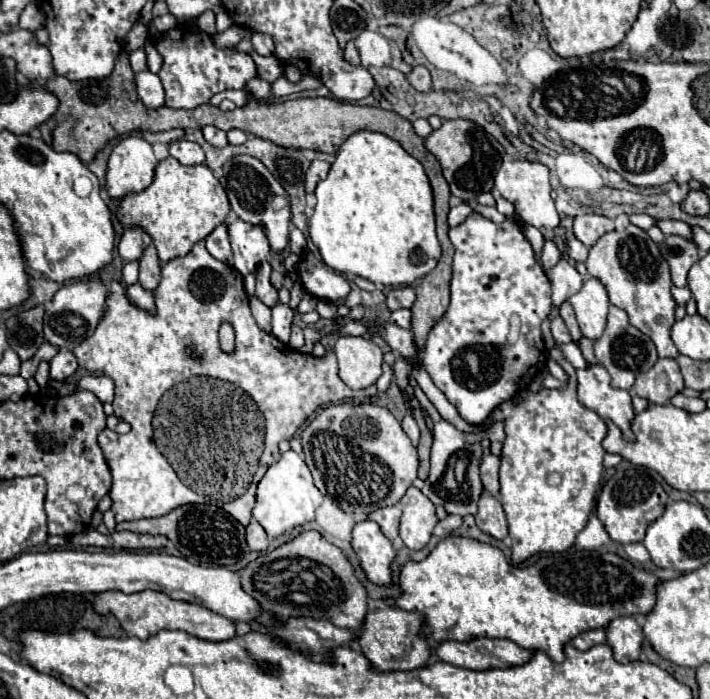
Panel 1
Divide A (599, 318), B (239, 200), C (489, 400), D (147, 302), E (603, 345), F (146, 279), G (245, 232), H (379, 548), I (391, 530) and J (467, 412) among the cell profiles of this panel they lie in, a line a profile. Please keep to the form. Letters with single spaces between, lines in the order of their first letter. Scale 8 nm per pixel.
A
B
C J
D
E
F
G
H
I

